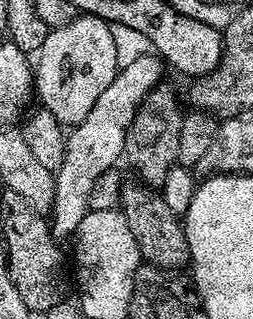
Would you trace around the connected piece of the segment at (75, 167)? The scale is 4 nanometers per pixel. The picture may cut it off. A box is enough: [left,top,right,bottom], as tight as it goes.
[48,54,163,237]

